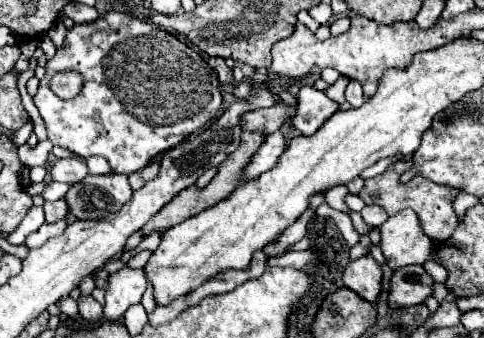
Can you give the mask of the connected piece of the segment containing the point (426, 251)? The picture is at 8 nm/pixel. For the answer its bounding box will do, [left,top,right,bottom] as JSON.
[380,208,432,270]

